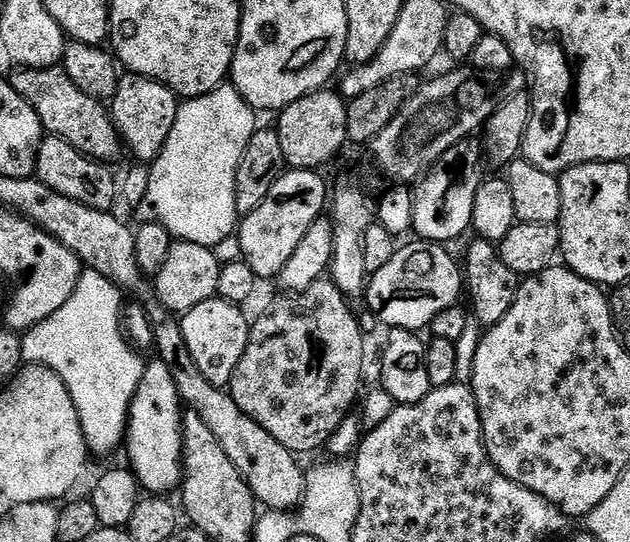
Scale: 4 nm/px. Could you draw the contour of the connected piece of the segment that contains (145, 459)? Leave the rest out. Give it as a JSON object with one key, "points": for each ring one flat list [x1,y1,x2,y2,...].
{"points":[[160,360,146,361,141,371,141,382,129,405,129,421,123,439,124,449,129,449,129,462,138,483,145,481,153,474,153,462,161,466,169,466,179,458,179,399,177,389,171,380,171,372]]}

